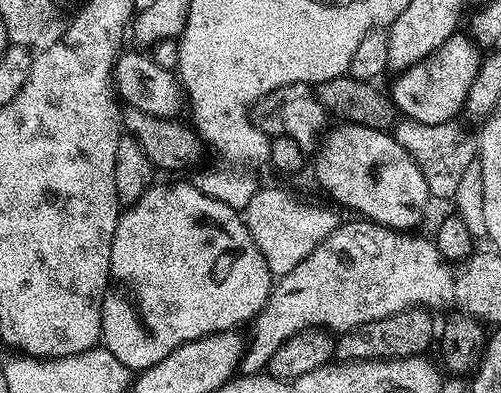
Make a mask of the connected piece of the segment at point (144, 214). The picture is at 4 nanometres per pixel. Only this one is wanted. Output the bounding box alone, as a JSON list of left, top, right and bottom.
[100,181,274,372]

